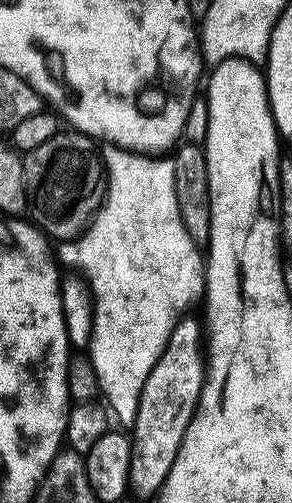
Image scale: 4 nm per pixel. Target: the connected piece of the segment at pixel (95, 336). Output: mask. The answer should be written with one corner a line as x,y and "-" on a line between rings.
107,146
104,149
102,149
101,155
103,158
103,167
107,169
107,199
103,201
102,208
95,213
94,220
87,225
82,236
78,237
74,242
63,242
58,245
57,256
64,265
66,265
65,263
76,264
87,275
87,280
91,283
91,292
95,295
95,304
93,303
93,315
89,321
89,355
99,379
99,391
102,399
105,401
106,407
109,409
110,415
114,419
116,416
121,423
127,424
123,426
131,426
135,422
141,390
145,386
145,378
149,378
149,370
153,370
153,366
161,358
161,354
165,350
165,346
169,342
173,330
179,325
179,321
183,319
188,309
190,309
187,307
198,296
200,299
204,295
205,256
204,253
199,253
202,252
200,245
195,244
193,238
189,238
189,234
181,222
181,214
177,210
177,194
173,190
174,159
156,158
151,154
128,152
126,148
117,148
114,146

